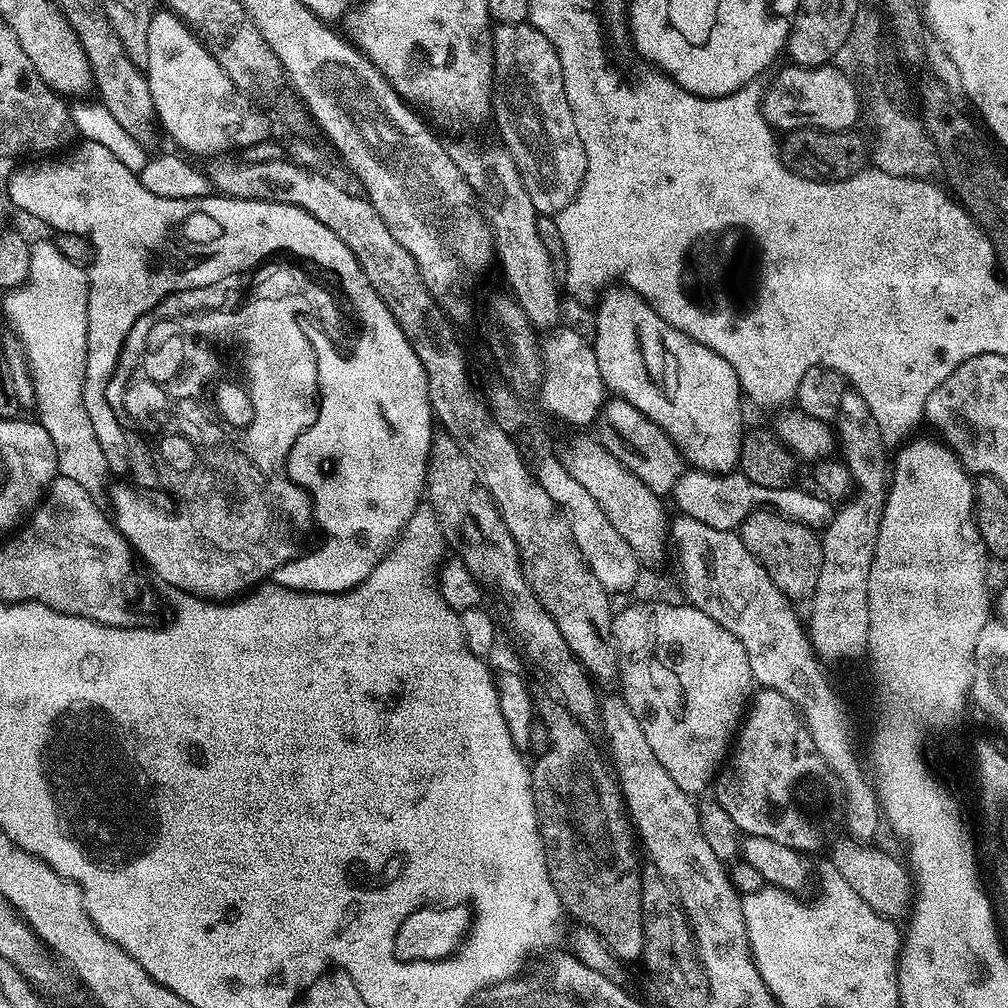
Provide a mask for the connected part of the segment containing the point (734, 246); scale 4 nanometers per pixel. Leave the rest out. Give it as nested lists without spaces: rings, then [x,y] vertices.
[[[724,224],[724,228],[712,228],[712,232],[700,232],[680,260],[680,292],[692,308],[702,314],[730,314],[730,318],[742,318],[754,314],[760,301],[760,287],[764,277],[764,247],[756,240],[756,232],[744,224]]]

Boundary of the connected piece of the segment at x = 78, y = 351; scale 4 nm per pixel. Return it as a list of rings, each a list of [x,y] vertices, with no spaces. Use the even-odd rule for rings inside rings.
[[[51,239],[35,241],[32,244],[31,274],[28,283],[15,290],[3,293],[4,310],[12,318],[15,333],[24,343],[28,355],[28,365],[35,382],[36,403],[34,406],[38,422],[50,434],[56,451],[56,466],[61,473],[67,474],[83,486],[90,495],[103,497],[104,483],[110,480],[106,466],[106,454],[98,446],[98,434],[86,414],[84,383],[86,382],[86,358],[88,357],[88,274],[81,265],[62,258]]]

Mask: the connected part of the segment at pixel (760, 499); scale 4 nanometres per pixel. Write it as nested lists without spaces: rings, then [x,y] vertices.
[[[699,470],[685,471],[680,476],[670,493],[671,499],[676,499],[679,515],[689,516],[705,526],[714,526],[714,530],[726,530],[731,532],[739,529],[740,523],[757,511],[761,506],[786,517],[788,520],[796,520],[802,526],[813,530],[823,530],[832,521],[834,511],[833,501],[817,494],[815,491],[803,492],[797,486],[787,488],[767,488],[750,482],[739,471],[731,472],[701,472]]]

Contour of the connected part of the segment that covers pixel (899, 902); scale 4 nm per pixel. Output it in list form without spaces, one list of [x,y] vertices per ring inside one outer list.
[[[837,843],[831,849],[831,852],[833,851],[831,863],[836,872],[842,874],[844,881],[852,887],[854,894],[858,894],[858,898],[862,898],[866,906],[873,908],[882,917],[897,918],[896,916],[904,916],[907,912],[908,916],[914,904],[914,884],[910,879],[909,869],[903,863],[900,865],[890,853],[872,848],[876,846],[867,847],[870,849],[863,851],[860,849],[863,847],[857,843],[847,843]]]

